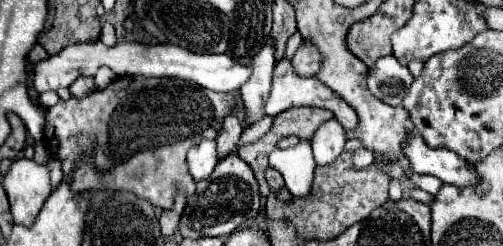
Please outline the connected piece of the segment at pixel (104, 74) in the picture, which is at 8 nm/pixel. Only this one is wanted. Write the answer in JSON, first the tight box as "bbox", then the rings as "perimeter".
{"bbox":[95,67,117,89],"perimeter":[[[101,67],[101,69],[97,71],[97,75],[95,75],[95,85],[97,85],[99,89],[103,89],[103,87],[107,87],[109,83],[113,82],[113,79],[117,79],[117,75],[115,75],[109,67]]]}

